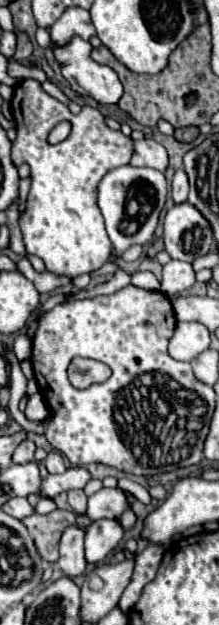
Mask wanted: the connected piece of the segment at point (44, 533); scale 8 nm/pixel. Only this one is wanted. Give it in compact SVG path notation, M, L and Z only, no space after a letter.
M56 509L48 515L34 513L32 517L24 519L24 525L28 525L36 541L36 547L40 549L40 555L46 561L58 559L58 543L60 543L62 531L74 523L76 523L74 511L62 511L62 509Z

